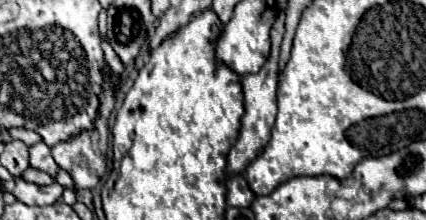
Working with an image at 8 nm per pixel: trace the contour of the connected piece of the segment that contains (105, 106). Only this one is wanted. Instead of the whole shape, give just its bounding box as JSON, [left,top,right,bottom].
[51,88,115,190]

